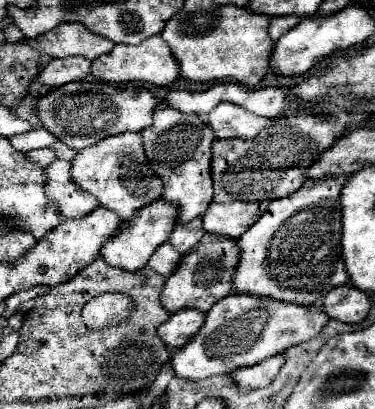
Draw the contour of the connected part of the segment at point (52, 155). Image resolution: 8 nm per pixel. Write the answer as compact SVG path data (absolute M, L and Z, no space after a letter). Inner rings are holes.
M40 148L40 150L32 150L32 152L28 152L28 156L32 156L32 160L40 160L40 164L44 164L44 166L50 166L58 156L56 156L56 152L52 150L52 148Z

